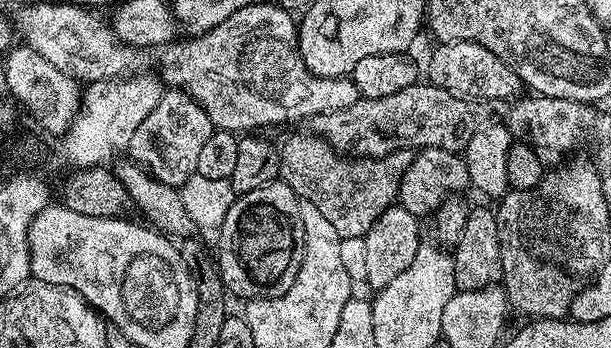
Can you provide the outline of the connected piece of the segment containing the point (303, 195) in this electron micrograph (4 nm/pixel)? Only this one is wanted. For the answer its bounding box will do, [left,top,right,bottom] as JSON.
[278,132,412,236]

